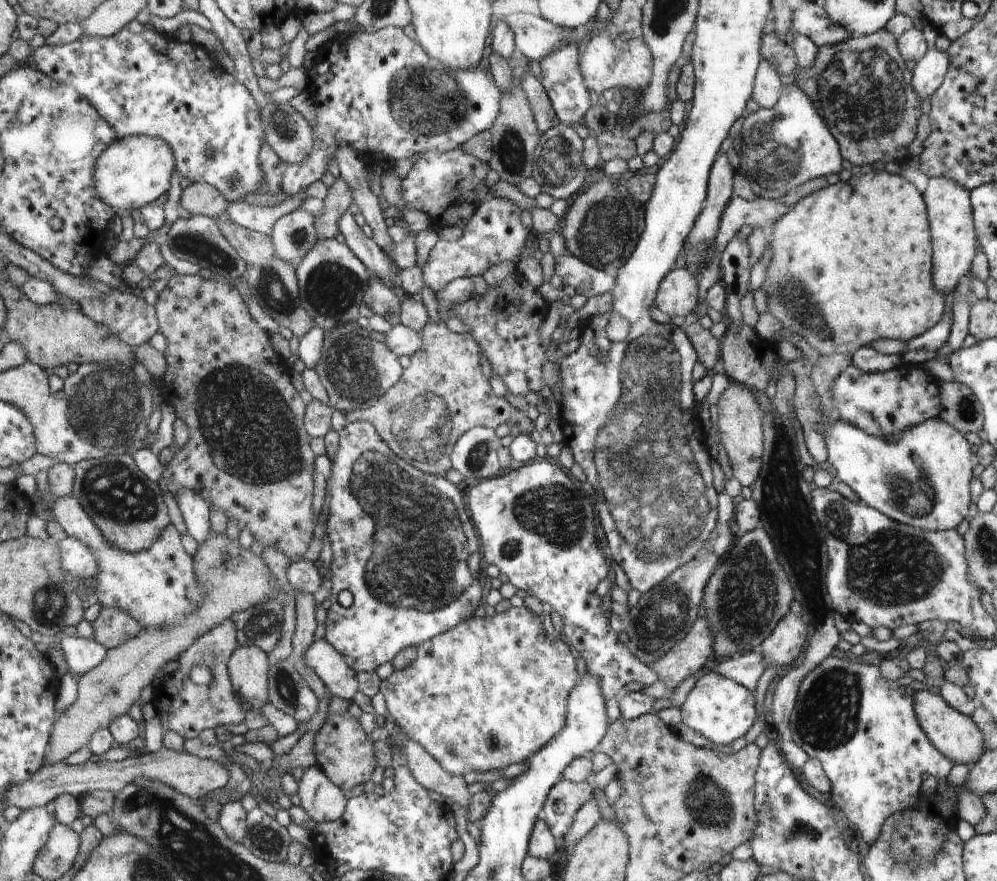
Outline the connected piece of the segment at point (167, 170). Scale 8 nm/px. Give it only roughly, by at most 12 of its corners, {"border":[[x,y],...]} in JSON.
{"border":[[119,138],[98,160],[96,190],[116,210],[166,198],[168,140]]}

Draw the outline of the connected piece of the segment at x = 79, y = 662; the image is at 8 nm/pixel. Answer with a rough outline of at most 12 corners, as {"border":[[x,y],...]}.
{"border":[[62,635],[70,672],[79,676],[98,668],[110,649],[96,639]]}

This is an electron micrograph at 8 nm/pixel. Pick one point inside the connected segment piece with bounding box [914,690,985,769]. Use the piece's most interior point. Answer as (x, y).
(955, 734)

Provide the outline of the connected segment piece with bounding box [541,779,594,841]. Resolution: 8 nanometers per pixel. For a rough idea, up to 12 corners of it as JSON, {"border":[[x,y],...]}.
{"border":[[587,781],[553,786],[541,817],[562,840],[593,797]]}

